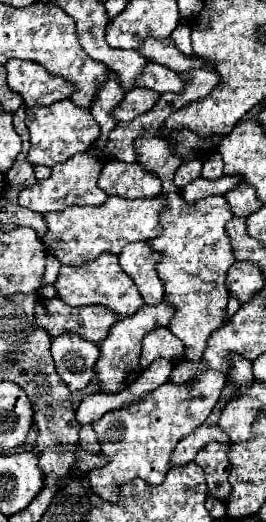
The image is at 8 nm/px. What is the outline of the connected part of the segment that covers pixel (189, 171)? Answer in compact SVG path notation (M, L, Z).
M193 159L193 161L183 161L175 173L175 185L177 187L185 187L187 183L199 179L201 175L201 161Z

